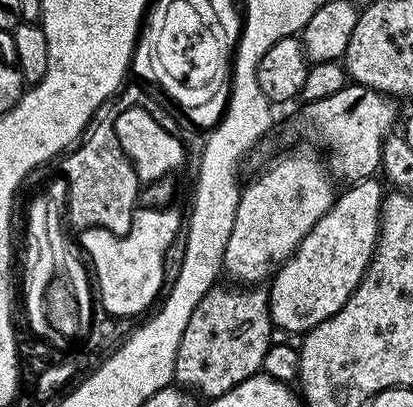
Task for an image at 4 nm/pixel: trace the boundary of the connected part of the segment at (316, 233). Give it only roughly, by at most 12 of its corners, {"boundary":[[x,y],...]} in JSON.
{"boundary":[[375,177],[341,189],[275,271],[277,331],[307,334],[358,288],[380,235]]}

